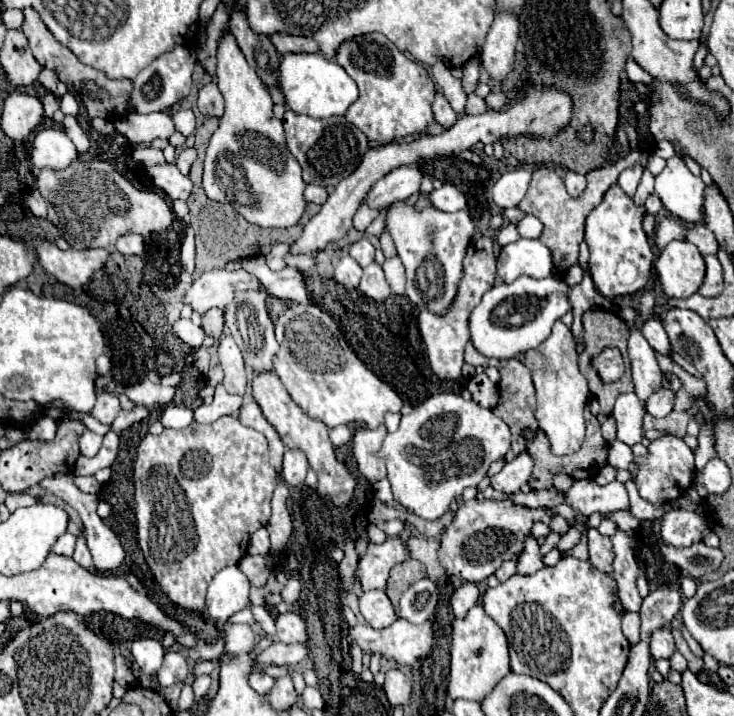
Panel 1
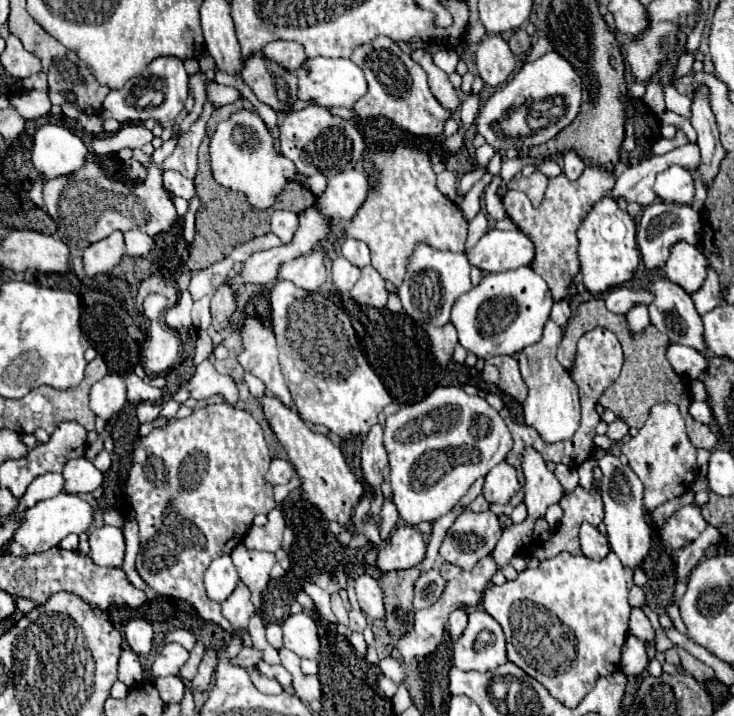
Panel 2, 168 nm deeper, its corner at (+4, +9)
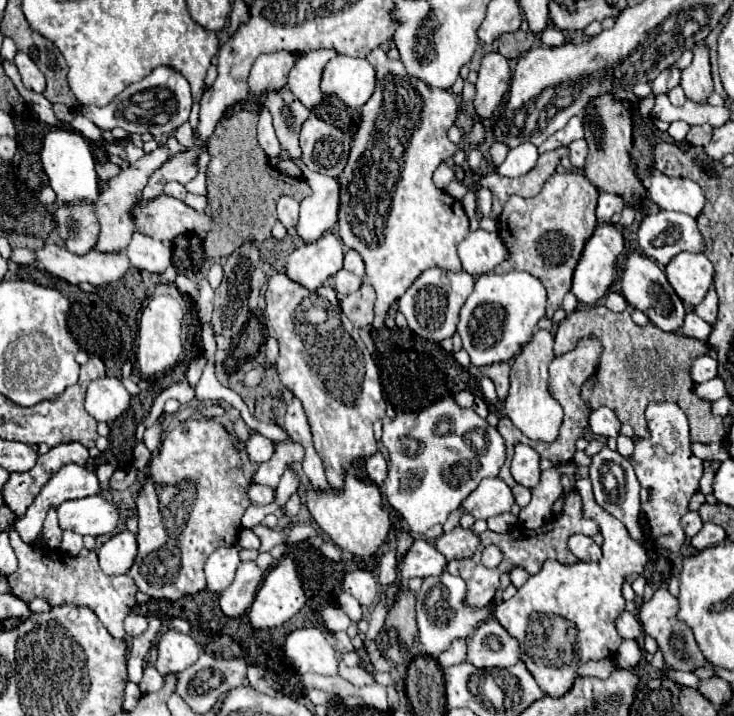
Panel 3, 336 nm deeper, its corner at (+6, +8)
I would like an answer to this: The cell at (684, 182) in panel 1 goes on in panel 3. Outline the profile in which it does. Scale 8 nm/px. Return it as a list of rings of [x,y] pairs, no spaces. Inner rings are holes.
[[[654,170],[648,186],[648,196],[660,210],[676,210],[698,218],[706,198],[702,188],[686,178],[668,178],[660,170]]]

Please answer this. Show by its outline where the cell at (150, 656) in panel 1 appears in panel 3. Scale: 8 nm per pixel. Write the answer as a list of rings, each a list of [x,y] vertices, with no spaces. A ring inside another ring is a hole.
[[[130,614],[130,616],[126,616],[126,620],[124,620],[126,634],[130,634],[130,636],[142,634],[142,632],[146,630],[146,626],[148,626],[148,620],[146,620],[142,614]]]

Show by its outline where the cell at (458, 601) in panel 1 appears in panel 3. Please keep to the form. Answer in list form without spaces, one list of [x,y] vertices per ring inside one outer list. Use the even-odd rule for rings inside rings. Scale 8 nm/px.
[[[464,640],[452,642],[450,650],[446,650],[444,654],[438,656],[440,668],[448,668],[448,666],[454,666],[454,664],[464,662],[464,660],[466,660],[466,642],[464,642]]]

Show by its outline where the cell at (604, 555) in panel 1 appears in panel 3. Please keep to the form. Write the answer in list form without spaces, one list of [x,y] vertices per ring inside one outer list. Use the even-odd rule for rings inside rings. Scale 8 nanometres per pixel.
[[[574,534],[570,536],[568,540],[568,550],[582,562],[588,562],[588,560],[600,560],[602,558],[602,550],[600,546],[594,544],[594,540],[590,536],[584,536],[584,534]]]

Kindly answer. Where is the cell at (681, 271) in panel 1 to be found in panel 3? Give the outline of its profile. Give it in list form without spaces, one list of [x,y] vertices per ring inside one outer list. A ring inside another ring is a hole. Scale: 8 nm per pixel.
[[[680,252],[666,264],[666,276],[684,306],[698,306],[712,288],[714,268],[704,254]]]

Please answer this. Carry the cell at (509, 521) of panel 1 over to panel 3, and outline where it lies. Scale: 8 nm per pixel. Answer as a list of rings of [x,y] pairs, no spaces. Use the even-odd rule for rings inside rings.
[[[456,526],[452,532],[442,534],[436,540],[436,548],[448,558],[448,560],[460,560],[460,558],[470,558],[474,550],[480,546],[478,536],[472,530],[464,530]]]

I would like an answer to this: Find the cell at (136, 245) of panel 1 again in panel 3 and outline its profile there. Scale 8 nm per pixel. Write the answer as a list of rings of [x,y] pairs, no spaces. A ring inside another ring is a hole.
[[[136,232],[132,242],[128,244],[128,256],[132,266],[146,270],[150,274],[164,274],[164,270],[172,264],[172,252],[160,240],[144,236]]]

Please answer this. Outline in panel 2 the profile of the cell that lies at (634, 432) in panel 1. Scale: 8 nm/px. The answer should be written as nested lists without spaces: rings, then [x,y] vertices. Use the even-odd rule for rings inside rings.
[[[616,417],[616,421],[614,423],[610,423],[608,425],[608,431],[606,431],[606,435],[610,437],[610,439],[622,439],[622,437],[626,437],[628,435],[628,423],[624,421],[624,417]]]

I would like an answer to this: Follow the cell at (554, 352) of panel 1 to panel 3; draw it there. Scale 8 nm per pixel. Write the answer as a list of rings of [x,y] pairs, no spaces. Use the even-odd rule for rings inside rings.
[[[538,330],[532,336],[532,340],[526,344],[526,354],[524,348],[520,350],[520,354],[516,354],[510,370],[510,390],[504,400],[504,414],[514,422],[514,426],[520,428],[520,432],[526,434],[530,440],[540,440],[540,442],[554,442],[564,418],[560,404],[548,392],[548,366],[554,360],[552,342],[554,336],[548,330]]]

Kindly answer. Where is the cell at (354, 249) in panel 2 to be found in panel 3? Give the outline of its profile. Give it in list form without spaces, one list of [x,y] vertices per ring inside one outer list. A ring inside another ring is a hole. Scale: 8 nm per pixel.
[[[348,250],[344,258],[344,268],[354,272],[356,276],[364,276],[364,262],[356,250]]]

